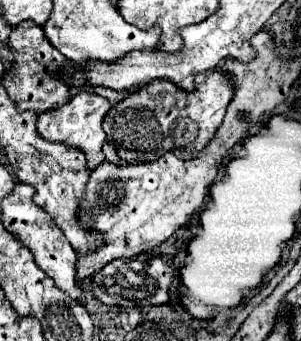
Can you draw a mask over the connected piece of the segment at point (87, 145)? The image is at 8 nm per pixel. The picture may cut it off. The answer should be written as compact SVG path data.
M80 90L74 98L70 98L70 102L66 102L58 110L40 114L36 128L38 128L40 136L46 140L60 142L60 144L66 144L66 146L72 146L72 148L84 152L88 168L94 170L96 166L100 166L104 162L102 144L106 140L106 134L102 130L102 120L108 110L110 110L110 102L106 98L102 98L90 90Z

